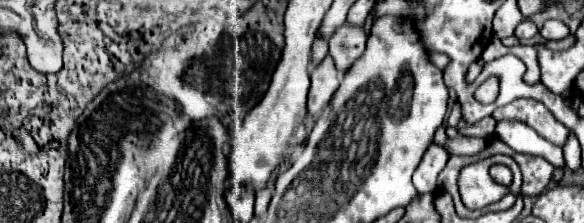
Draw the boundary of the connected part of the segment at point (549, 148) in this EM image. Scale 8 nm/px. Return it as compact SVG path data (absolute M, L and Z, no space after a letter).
M502 120L496 124L496 136L504 140L512 150L516 152L526 152L534 156L546 158L554 168L564 168L564 156L562 148L544 140L542 136L536 134L536 130L526 128L524 122L518 120Z

